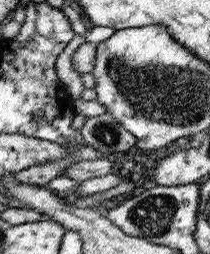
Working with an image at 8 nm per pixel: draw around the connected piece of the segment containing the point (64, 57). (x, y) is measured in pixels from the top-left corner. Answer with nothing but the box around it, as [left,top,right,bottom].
[55,33,84,100]

